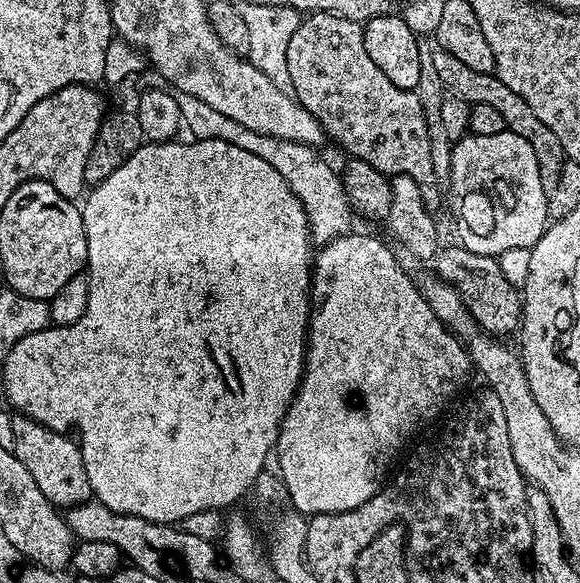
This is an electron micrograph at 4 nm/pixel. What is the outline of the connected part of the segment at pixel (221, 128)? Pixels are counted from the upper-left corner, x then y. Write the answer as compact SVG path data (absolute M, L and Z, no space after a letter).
M176 92L176 101L180 118L185 129L189 128L196 138L215 138L225 140L234 146L242 146L242 150L250 150L250 154L258 154L265 162L270 162L282 178L286 178L286 186L294 190L294 194L302 202L308 219L308 233L317 245L323 246L336 239L341 234L353 231L352 216L354 209L348 203L344 194L344 186L341 177L319 156L317 149L310 144L299 144L293 140L283 140L277 136L258 134L234 118L228 118L226 114L220 114L214 110L214 106L208 106L198 98L194 98L186 92Z

